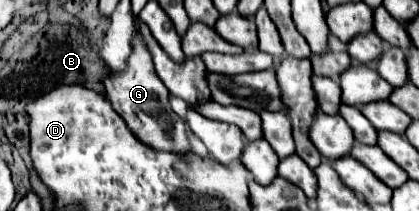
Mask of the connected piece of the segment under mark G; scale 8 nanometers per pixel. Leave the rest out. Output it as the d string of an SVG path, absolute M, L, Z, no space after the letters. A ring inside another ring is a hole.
M135 35L135 47L127 63L127 71L121 75L109 75L105 79L105 89L107 89L107 99L111 101L113 109L123 117L131 133L145 145L159 149L159 151L169 151L177 155L191 153L191 145L185 133L185 121L171 109L169 105L169 91L163 87L161 79L153 71L151 55L145 47L145 43Z

